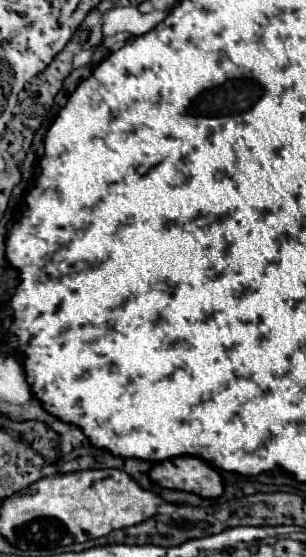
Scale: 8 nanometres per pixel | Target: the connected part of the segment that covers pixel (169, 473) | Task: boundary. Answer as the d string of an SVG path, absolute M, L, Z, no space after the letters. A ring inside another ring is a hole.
M177 456L165 462L157 462L153 464L149 476L163 488L187 490L201 494L203 498L219 498L223 494L219 472L195 456Z

